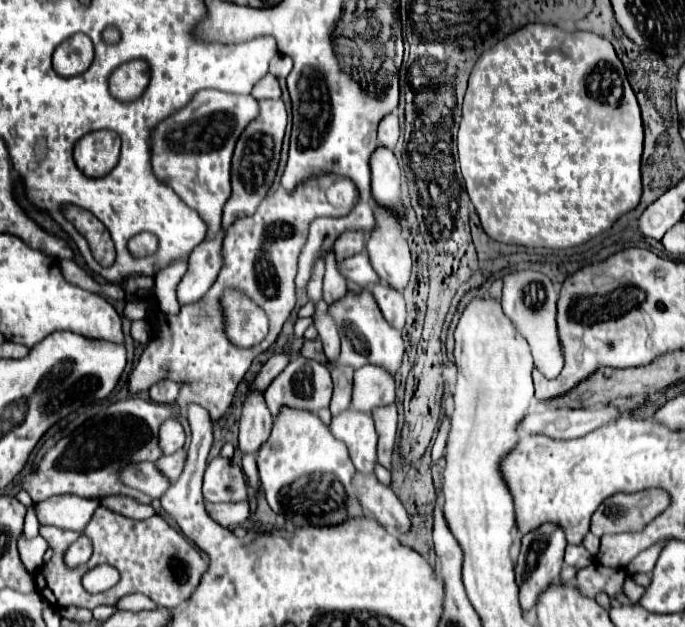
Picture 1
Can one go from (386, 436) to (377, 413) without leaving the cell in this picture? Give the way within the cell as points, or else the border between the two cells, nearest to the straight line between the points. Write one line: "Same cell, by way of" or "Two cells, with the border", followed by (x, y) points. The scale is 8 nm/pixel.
Same cell, by way of (387, 423)

